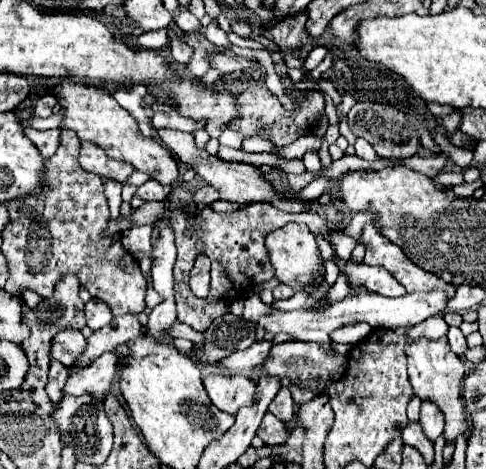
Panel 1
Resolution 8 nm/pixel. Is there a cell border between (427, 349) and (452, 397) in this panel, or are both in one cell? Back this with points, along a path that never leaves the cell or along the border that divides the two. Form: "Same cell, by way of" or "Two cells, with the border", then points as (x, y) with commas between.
Same cell, by way of (432, 373)

